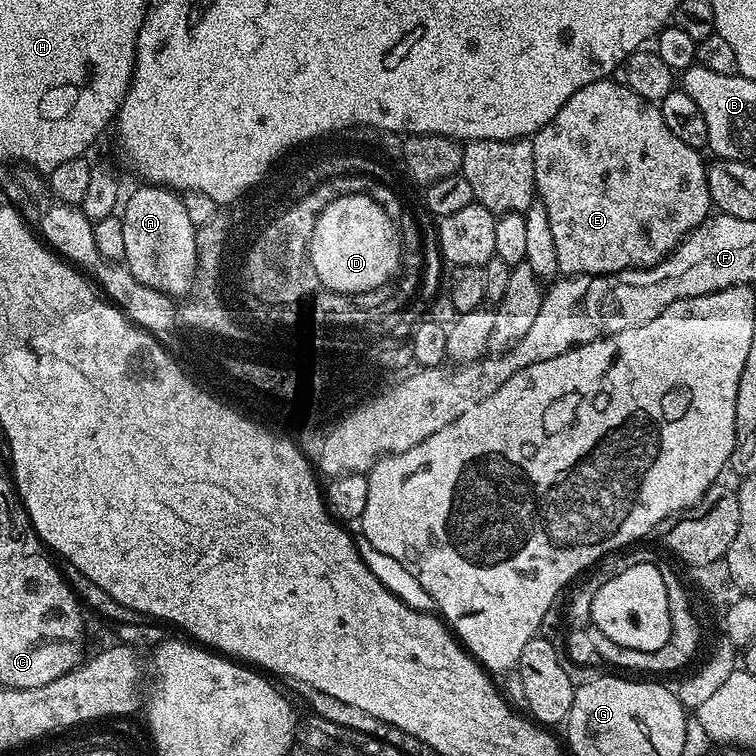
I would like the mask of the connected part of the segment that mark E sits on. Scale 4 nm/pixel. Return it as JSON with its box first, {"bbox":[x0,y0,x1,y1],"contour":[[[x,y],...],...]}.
{"bbox":[531,78,712,276],"contour":[[[605,78],[598,82],[590,82],[590,86],[582,86],[570,99],[531,137],[534,150],[534,178],[536,179],[536,195],[539,203],[546,206],[546,214],[550,218],[550,234],[554,234],[554,250],[558,250],[558,269],[564,276],[606,276],[621,272],[627,268],[648,268],[664,259],[669,252],[676,251],[676,245],[688,233],[703,224],[710,215],[712,199],[706,182],[706,160],[695,148],[686,146],[666,126],[666,118],[662,118],[659,107],[653,101],[634,94],[634,90],[626,90],[626,86],[616,83],[615,79]]]}

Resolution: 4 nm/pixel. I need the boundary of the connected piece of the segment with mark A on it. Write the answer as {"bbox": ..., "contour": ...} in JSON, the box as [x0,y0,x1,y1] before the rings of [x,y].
{"bbox":[122,186,197,298],"contour":[[[140,186],[132,197],[122,204],[122,242],[126,245],[123,263],[142,282],[142,286],[150,286],[154,290],[164,292],[173,298],[187,297],[192,288],[192,279],[196,272],[196,231],[197,227],[190,225],[187,215],[178,196],[165,187]]]}

